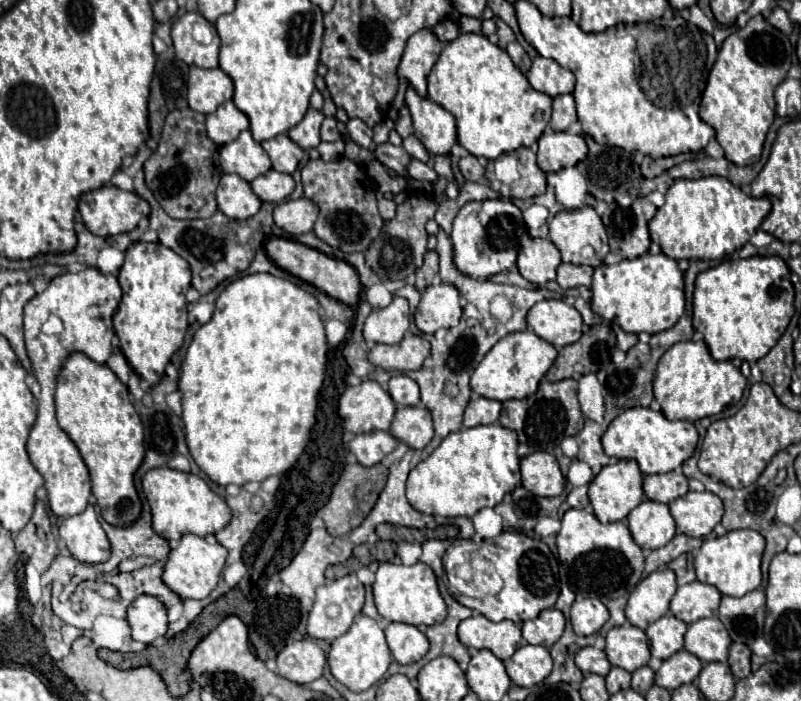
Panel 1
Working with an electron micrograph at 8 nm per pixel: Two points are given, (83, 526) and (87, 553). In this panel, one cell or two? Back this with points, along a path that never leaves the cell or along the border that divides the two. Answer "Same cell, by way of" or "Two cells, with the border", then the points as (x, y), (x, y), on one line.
Same cell, by way of (82, 542)

